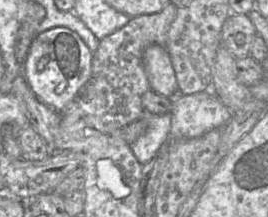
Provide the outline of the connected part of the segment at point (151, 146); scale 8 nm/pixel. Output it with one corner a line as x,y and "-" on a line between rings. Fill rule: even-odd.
145,111
141,117
145,120
146,130
129,147
138,162
143,165
156,155
169,137
171,116
170,113
153,114

